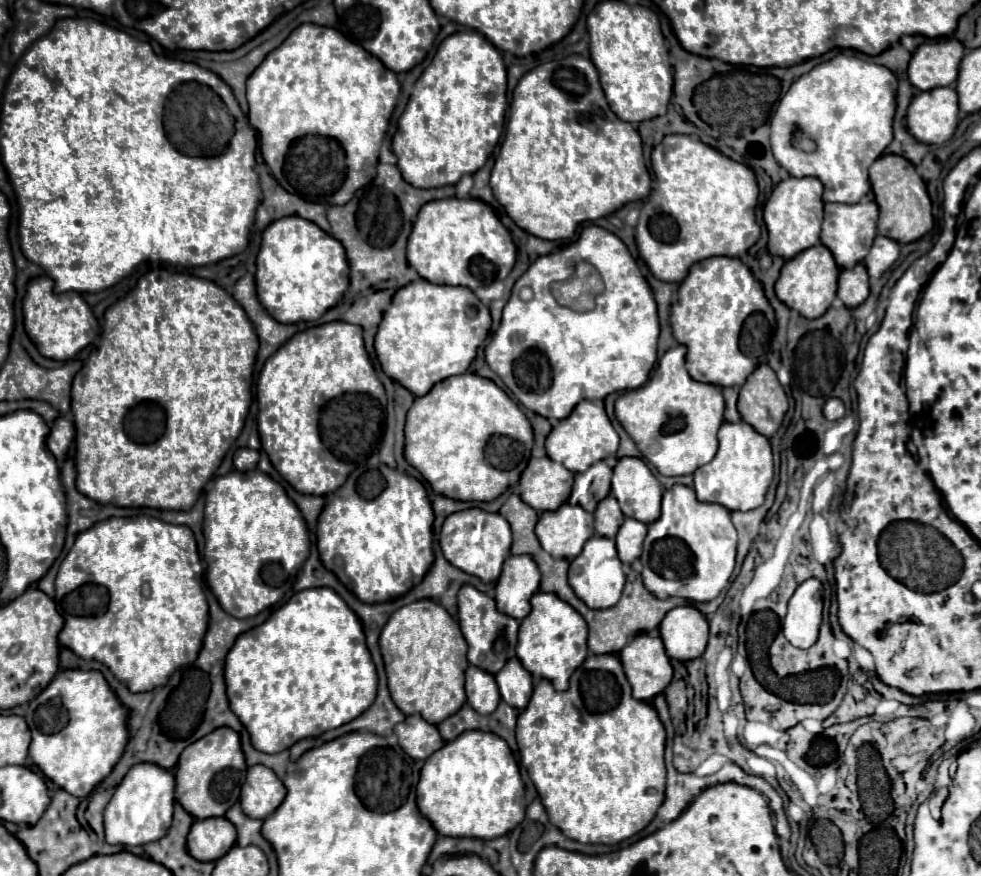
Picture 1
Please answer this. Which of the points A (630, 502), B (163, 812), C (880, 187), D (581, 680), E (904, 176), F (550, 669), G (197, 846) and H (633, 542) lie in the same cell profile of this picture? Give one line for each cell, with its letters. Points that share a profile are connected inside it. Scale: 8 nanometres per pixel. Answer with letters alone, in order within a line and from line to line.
A
B
C E
D
F
G
H

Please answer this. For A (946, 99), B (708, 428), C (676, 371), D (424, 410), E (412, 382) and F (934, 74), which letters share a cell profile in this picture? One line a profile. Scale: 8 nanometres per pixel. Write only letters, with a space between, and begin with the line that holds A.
A
B C
D
E
F

